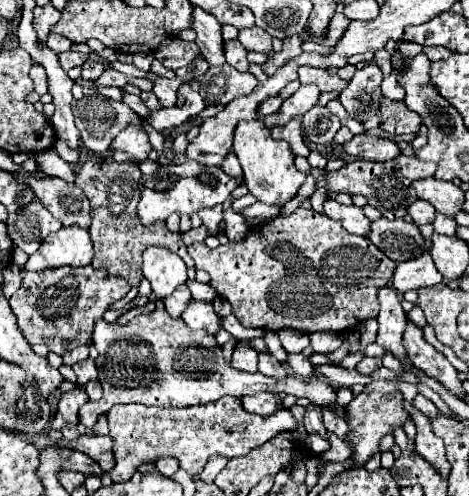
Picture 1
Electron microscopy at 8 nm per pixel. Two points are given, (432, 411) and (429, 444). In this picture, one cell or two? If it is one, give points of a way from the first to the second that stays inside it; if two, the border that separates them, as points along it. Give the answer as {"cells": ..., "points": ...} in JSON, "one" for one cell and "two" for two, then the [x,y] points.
{"cells":"two","points":[[411,402],[419,412],[428,416],[429,420]]}

